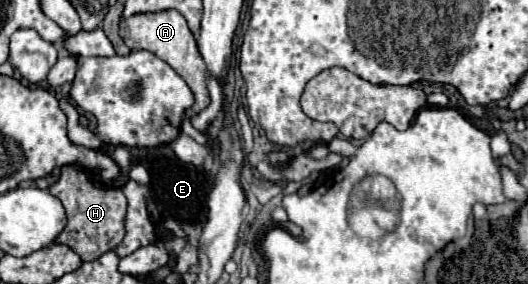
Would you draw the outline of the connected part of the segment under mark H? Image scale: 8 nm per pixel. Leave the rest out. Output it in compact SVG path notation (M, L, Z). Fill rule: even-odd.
M68 164L62 166L62 174L58 182L50 186L50 192L62 202L68 216L68 224L56 238L56 242L70 246L82 258L82 262L92 262L122 242L126 196L120 188L96 188L86 168L78 164Z

